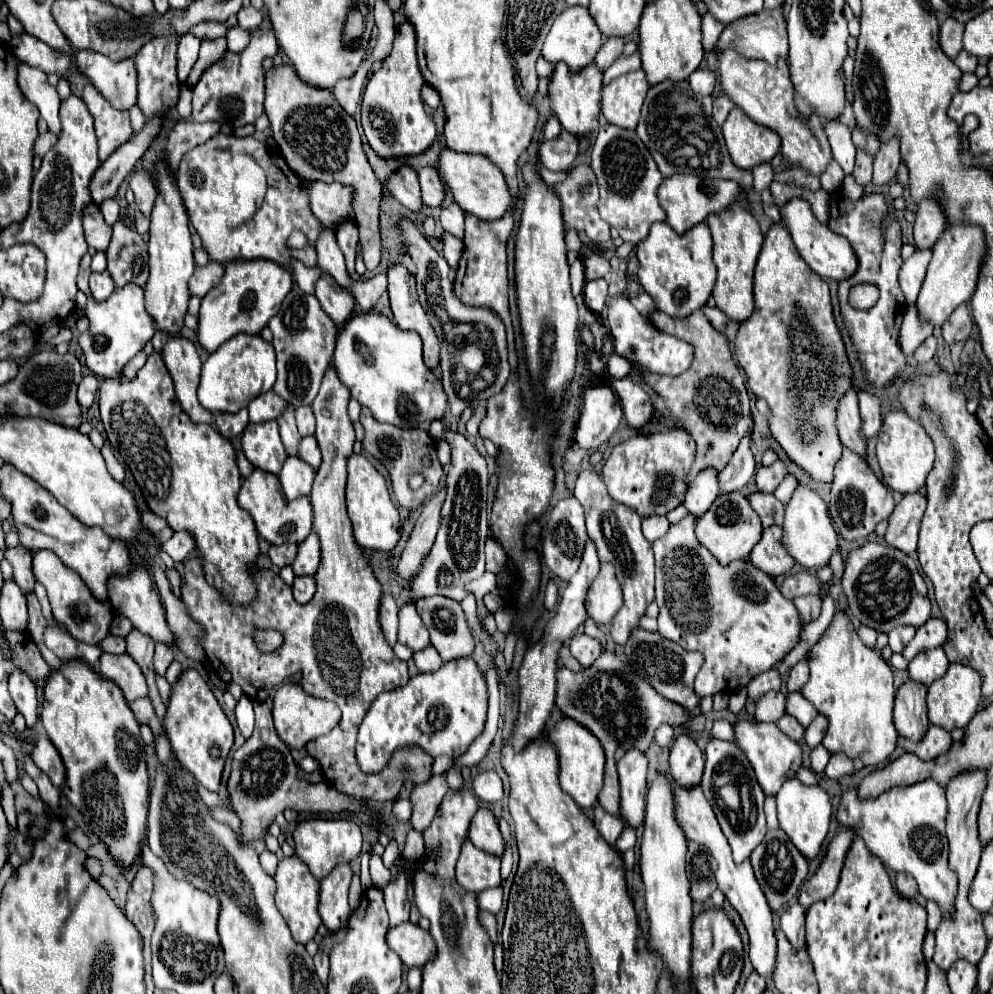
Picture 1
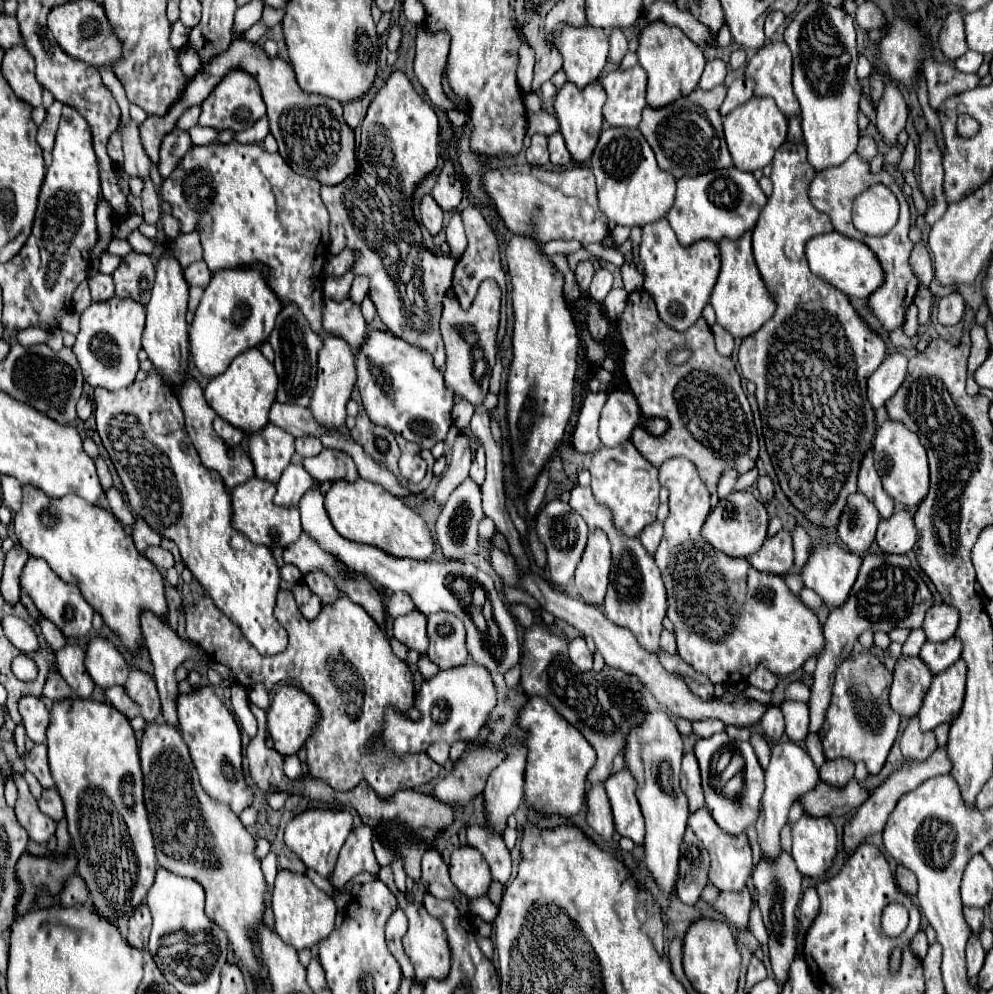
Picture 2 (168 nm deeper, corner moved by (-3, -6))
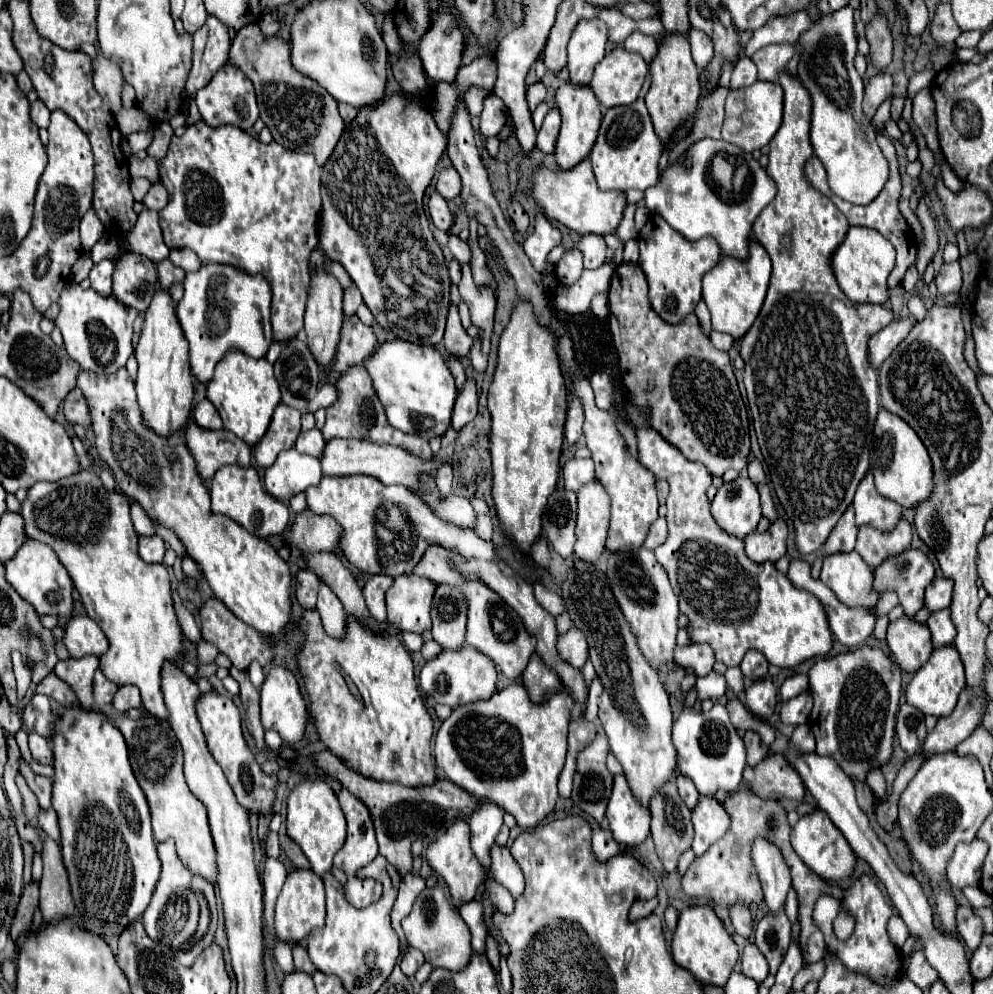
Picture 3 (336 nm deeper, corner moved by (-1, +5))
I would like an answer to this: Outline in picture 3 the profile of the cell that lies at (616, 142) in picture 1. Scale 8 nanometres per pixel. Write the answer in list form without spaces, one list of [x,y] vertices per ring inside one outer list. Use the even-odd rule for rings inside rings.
[[[639,97],[631,105],[619,105],[605,111],[599,137],[589,153],[593,171],[597,177],[597,183],[603,191],[617,189],[617,191],[629,191],[629,189],[649,189],[657,185],[659,177],[659,157],[663,153],[663,147],[659,145],[659,139],[653,131],[651,117],[647,113],[643,97]]]

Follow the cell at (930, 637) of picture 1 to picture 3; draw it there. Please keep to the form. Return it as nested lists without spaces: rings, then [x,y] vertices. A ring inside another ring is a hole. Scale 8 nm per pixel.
[[[935,577],[925,591],[925,605],[931,611],[939,611],[951,605],[953,597],[953,581],[949,577]]]

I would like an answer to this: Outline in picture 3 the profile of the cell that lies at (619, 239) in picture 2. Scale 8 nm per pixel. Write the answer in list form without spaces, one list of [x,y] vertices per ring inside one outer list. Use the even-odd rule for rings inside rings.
[[[699,139],[691,147],[693,165],[691,169],[673,165],[665,169],[665,175],[661,183],[645,191],[645,203],[653,213],[659,213],[675,231],[679,231],[685,239],[697,241],[699,237],[711,235],[723,255],[735,257],[735,259],[747,259],[749,257],[749,243],[753,239],[753,221],[761,213],[761,209],[773,201],[777,189],[775,183],[769,179],[767,169],[759,165],[759,161],[753,159],[751,153],[739,151],[735,145],[729,145],[727,141],[717,139]],[[717,153],[725,153],[727,157],[743,157],[743,185],[741,195],[733,195],[733,199],[723,201],[711,187],[711,181],[707,177],[707,165]]]

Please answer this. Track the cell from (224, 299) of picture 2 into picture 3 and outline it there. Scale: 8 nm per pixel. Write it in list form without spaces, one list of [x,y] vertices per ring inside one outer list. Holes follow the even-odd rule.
[[[207,263],[191,271],[183,279],[183,299],[175,307],[177,321],[189,341],[189,369],[193,377],[207,385],[215,365],[231,349],[237,349],[255,359],[263,359],[271,341],[269,327],[271,287],[261,275],[247,275],[231,265]]]

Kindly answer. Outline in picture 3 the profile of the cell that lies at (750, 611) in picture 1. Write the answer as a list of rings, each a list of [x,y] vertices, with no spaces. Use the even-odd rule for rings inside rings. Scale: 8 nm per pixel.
[[[655,429],[637,431],[639,441],[639,461],[649,465],[649,471],[657,479],[667,479],[669,495],[667,495],[667,525],[669,539],[655,549],[655,557],[659,565],[665,569],[669,583],[679,599],[679,611],[689,617],[689,633],[695,643],[709,643],[715,651],[717,661],[727,667],[735,667],[741,663],[747,649],[761,651],[771,665],[781,669],[797,669],[807,659],[817,655],[827,655],[833,645],[833,633],[829,629],[829,621],[821,601],[805,589],[795,587],[787,575],[779,573],[773,563],[753,563],[743,551],[743,539],[727,535],[715,523],[709,511],[707,487],[711,485],[711,475],[703,465],[695,461],[687,461],[675,445],[665,441]]]

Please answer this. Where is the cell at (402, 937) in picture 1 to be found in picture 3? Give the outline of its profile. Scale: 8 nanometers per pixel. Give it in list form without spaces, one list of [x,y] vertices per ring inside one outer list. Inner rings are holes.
[[[435,883],[433,887],[425,887],[421,895],[415,899],[411,913],[401,921],[405,937],[411,947],[419,949],[425,955],[425,961],[433,967],[443,967],[449,971],[465,969],[473,951],[471,951],[471,933],[459,911],[451,907],[443,889]]]

